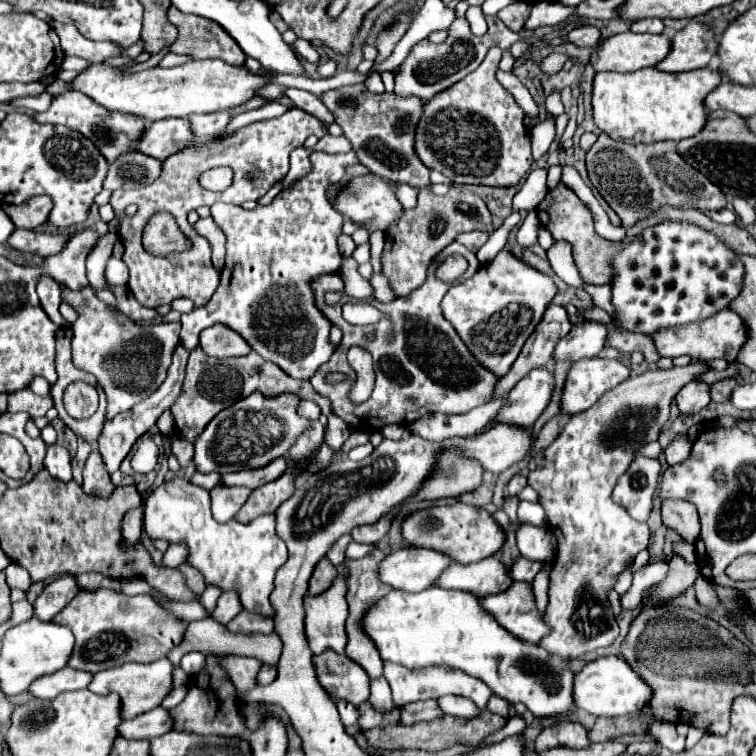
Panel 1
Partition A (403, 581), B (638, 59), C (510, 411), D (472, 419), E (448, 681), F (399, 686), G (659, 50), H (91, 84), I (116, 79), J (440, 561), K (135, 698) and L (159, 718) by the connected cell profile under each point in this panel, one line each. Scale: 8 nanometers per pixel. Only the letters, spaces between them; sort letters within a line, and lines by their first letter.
A J
B G
C
D
E F
H I
K
L

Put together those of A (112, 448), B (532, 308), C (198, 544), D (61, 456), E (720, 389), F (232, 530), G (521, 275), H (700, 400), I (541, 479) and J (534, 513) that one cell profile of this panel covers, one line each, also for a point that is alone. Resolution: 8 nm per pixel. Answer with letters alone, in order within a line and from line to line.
A
B G
C F
D
E
H
I
J

